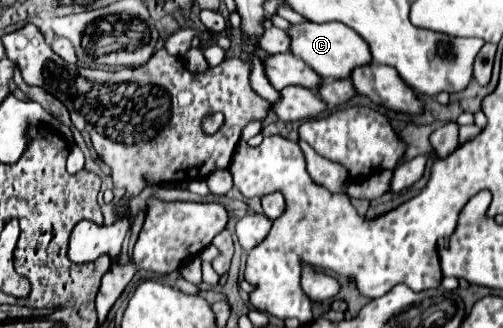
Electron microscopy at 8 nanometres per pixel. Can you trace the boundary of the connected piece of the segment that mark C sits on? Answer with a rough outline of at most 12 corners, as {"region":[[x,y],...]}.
{"region":[[341,22],[295,24],[291,52],[323,80],[373,62]]}

